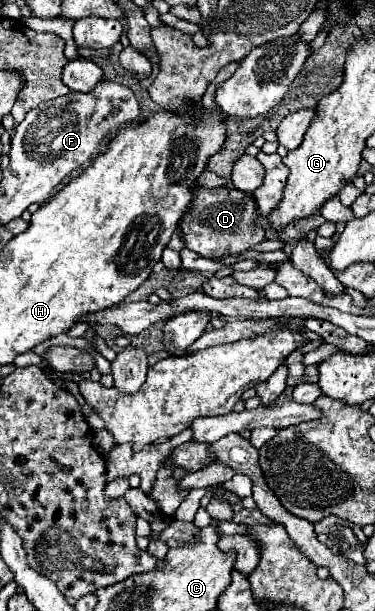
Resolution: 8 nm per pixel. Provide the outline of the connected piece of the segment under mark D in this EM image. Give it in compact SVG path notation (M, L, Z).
M196 185L194 199L186 209L178 229L186 239L186 247L206 259L218 259L222 255L240 255L250 247L266 241L264 229L258 225L258 213L252 195L228 187L200 189Z

